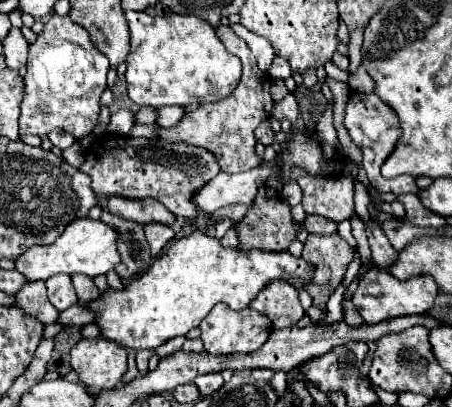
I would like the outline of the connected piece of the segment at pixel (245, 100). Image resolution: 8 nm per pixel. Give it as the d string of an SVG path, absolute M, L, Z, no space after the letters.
M218 26L216 36L224 42L224 46L228 50L232 50L242 60L240 84L236 86L236 90L228 98L222 98L218 102L212 102L212 104L200 104L200 108L194 110L194 112L188 112L180 120L180 124L176 124L172 128L162 128L160 138L166 140L166 142L186 142L186 144L202 146L202 148L210 150L218 158L222 172L250 170L250 168L260 166L260 162L262 162L254 154L254 146L256 146L254 128L262 120L268 120L270 114L272 114L272 106L274 106L274 100L270 96L272 78L256 66L256 58L252 56L250 48L246 46L244 40L240 40L232 32L232 28Z

